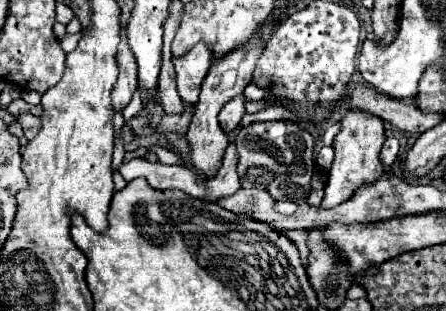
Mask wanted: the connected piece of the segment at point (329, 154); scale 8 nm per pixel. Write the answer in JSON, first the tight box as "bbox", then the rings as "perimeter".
{"bbox":[317,146,333,170],"perimeter":[[[323,146],[319,150],[319,154],[317,154],[317,166],[323,168],[323,170],[329,170],[331,162],[333,162],[333,148],[331,146]]]}

